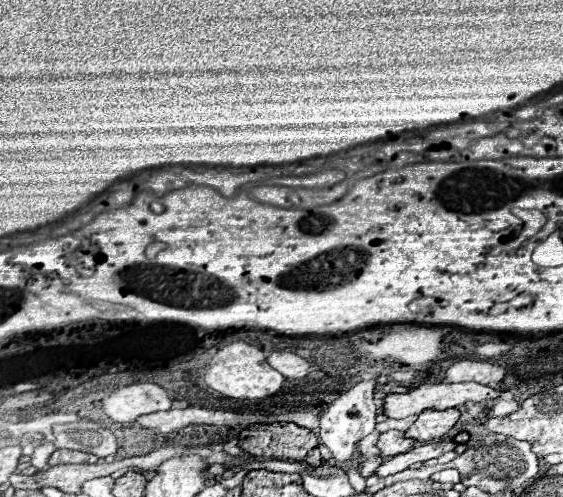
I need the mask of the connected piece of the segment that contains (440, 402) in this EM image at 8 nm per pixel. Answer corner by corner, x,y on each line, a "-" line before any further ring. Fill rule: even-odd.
425,383
403,395
393,393
385,397
385,413
393,419
419,415
425,409
449,409
461,407
469,401
479,403
501,395
499,387
487,387
481,383

